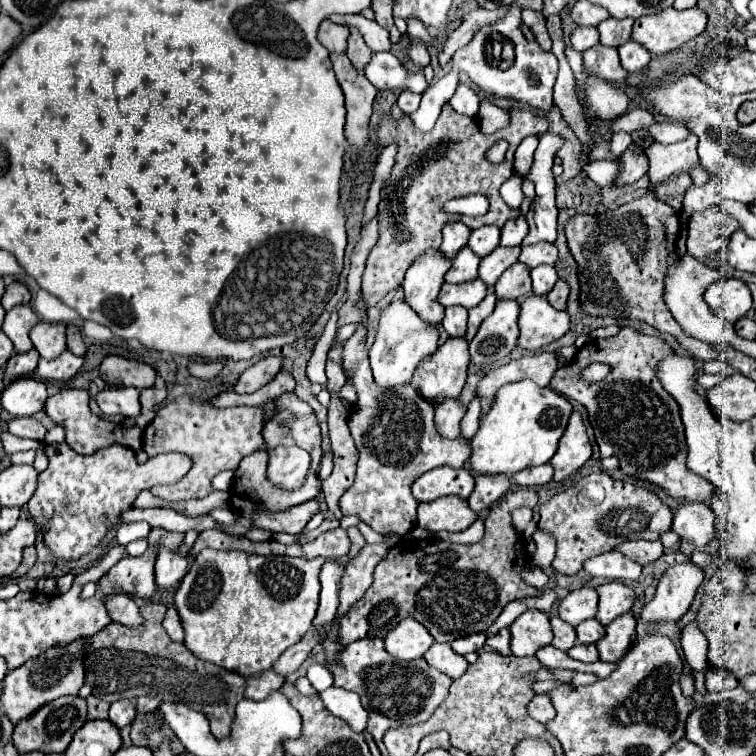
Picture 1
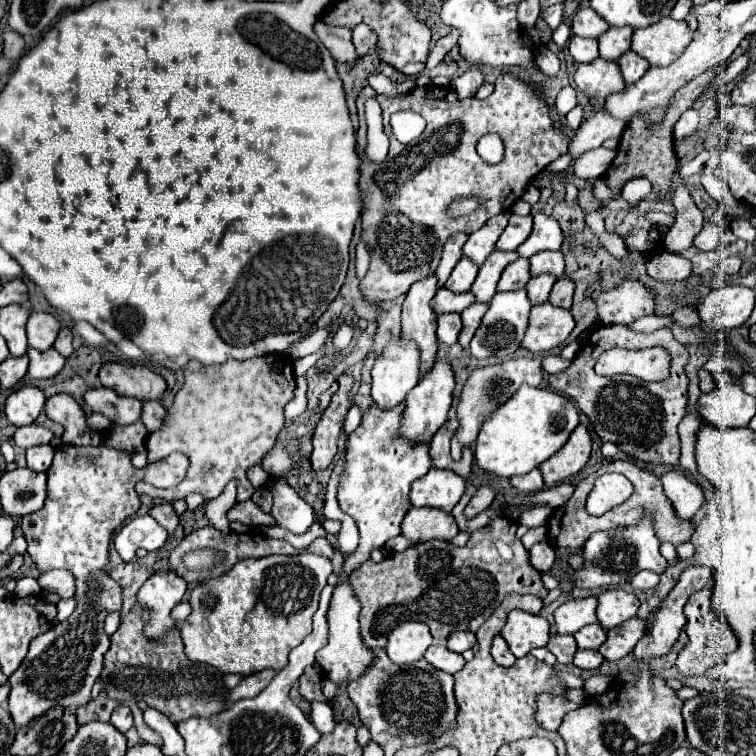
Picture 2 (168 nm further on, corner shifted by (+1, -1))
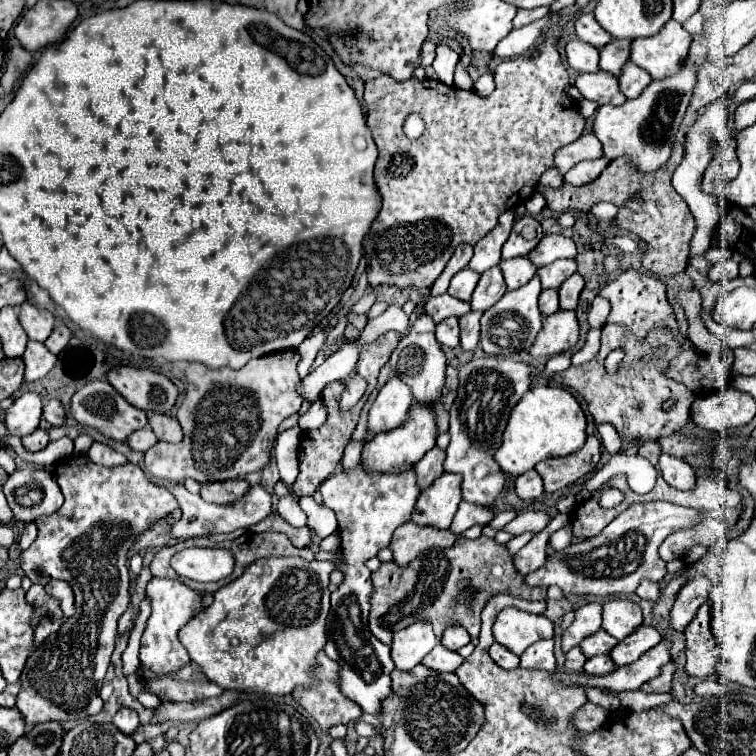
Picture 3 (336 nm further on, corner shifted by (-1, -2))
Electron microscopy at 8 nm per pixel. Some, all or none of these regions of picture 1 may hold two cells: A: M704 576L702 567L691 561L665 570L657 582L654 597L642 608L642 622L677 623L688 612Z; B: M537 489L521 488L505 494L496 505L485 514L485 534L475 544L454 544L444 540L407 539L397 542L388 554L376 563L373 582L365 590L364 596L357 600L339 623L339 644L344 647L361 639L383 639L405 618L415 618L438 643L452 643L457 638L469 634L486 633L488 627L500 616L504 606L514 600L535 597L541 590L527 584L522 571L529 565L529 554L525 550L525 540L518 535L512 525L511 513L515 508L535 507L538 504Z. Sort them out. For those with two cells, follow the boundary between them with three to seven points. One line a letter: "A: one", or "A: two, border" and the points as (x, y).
A: one
B: one

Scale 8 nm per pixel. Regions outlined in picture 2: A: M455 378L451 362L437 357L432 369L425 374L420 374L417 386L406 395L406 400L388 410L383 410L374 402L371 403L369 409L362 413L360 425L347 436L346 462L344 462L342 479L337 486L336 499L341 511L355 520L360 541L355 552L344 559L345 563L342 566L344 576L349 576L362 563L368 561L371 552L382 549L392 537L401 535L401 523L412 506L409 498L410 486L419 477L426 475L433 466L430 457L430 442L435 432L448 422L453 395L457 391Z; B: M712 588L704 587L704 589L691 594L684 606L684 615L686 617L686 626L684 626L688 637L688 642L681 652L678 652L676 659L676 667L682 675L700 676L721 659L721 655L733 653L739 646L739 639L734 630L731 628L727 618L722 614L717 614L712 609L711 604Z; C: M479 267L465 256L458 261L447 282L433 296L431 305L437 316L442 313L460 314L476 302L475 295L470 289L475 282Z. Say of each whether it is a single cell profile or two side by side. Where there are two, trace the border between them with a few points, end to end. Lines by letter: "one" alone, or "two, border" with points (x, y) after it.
A: two, border (406, 400), (399, 430), (401, 435), (409, 441), (429, 442)
B: one
C: two, border (443, 286), (454, 292), (469, 290)

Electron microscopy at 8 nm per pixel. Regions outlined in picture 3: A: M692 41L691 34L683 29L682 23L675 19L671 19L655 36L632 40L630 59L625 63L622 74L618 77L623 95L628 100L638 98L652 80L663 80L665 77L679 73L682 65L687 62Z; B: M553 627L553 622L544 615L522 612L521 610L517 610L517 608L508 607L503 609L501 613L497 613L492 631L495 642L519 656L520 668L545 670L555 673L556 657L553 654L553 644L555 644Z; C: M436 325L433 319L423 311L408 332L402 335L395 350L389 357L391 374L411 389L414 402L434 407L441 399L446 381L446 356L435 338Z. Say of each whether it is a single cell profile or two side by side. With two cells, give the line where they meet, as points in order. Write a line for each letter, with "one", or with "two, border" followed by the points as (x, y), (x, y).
A: two, border (629, 59), (644, 69), (652, 79)
B: two, border (552, 638), (540, 639), (518, 655)
C: one

